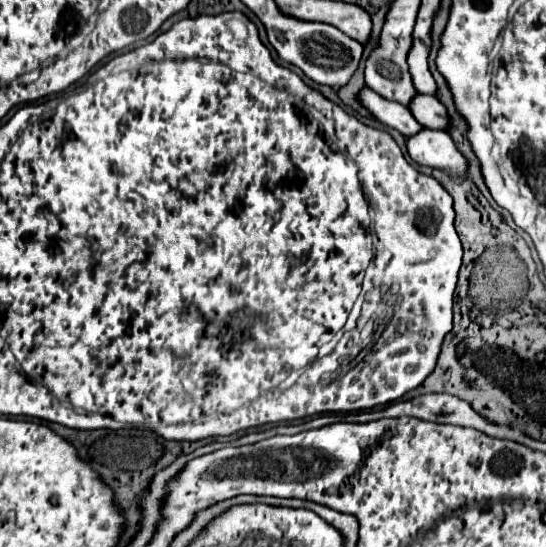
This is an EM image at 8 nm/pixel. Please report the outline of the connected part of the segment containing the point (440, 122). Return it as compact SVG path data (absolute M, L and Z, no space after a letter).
M417 95L417 99L413 99L413 103L409 105L413 117L427 129L443 129L449 131L451 127L451 119L447 115L445 105L433 97L433 95Z

